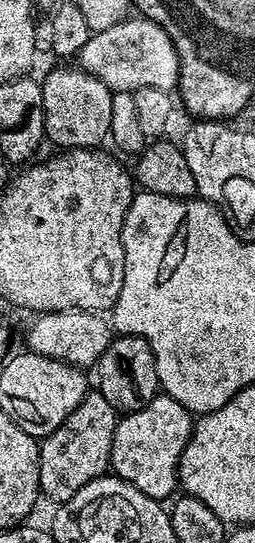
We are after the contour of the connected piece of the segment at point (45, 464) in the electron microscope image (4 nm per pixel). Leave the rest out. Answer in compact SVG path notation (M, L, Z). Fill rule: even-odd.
M87 390L86 396L80 401L80 405L76 405L76 409L72 409L72 413L68 413L66 420L51 435L41 440L38 460L40 461L41 494L45 498L47 495L54 502L54 505L67 503L69 499L76 497L76 493L80 493L80 489L84 489L84 485L88 485L88 481L100 479L110 471L112 437L116 433L119 418L119 412L115 411L112 405L108 405L108 400L98 390Z

